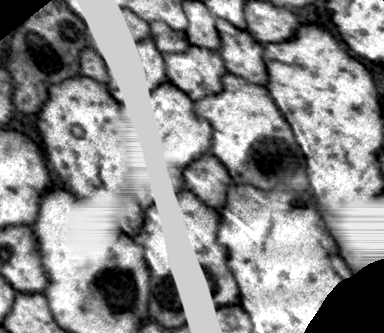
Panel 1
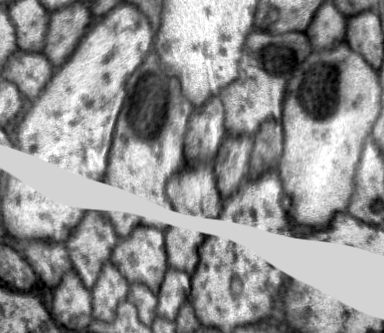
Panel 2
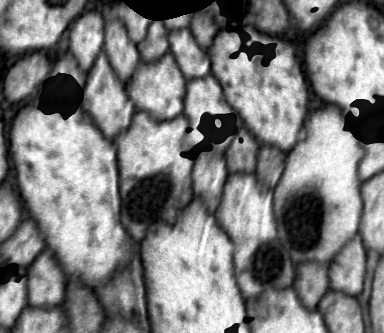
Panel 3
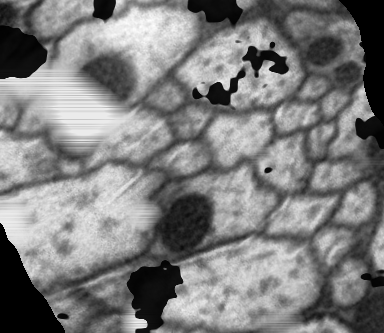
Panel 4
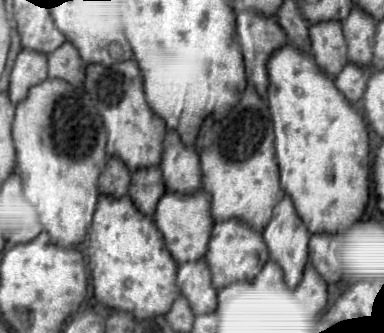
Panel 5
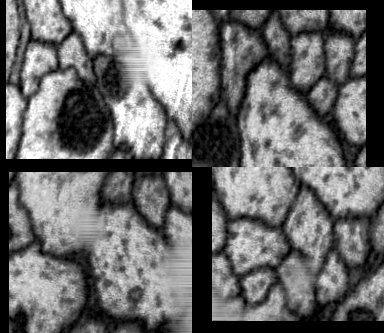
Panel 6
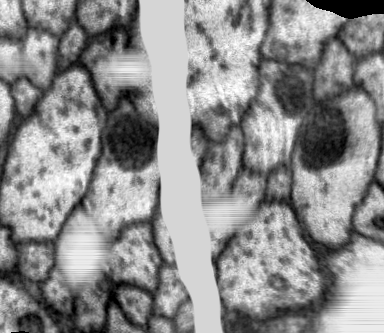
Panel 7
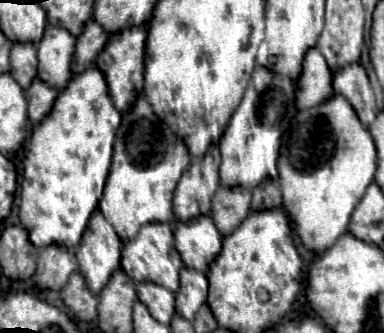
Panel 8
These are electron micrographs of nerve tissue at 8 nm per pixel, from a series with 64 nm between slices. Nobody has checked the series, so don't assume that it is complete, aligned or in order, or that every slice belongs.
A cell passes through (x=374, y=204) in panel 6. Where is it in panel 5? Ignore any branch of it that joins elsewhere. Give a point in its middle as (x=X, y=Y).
(x=322, y=154)

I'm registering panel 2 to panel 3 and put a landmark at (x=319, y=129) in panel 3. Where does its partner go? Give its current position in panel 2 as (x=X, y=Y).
(x=305, y=208)

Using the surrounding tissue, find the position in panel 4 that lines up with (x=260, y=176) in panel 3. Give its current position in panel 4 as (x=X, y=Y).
(x=158, y=111)

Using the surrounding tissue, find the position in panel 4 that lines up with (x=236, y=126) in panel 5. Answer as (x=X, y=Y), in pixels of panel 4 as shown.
(x=173, y=220)

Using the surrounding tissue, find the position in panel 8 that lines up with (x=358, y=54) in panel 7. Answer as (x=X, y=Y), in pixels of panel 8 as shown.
(x=335, y=61)

